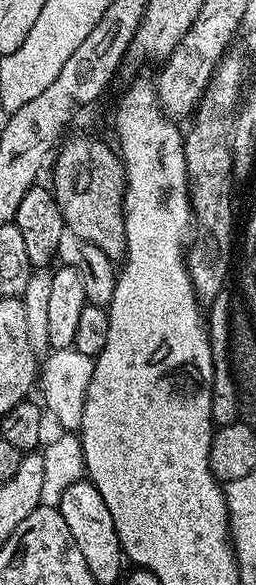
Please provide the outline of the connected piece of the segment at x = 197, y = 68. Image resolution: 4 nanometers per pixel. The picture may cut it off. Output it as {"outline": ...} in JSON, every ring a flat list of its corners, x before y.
{"outline":[[203,16,194,22,197,28,191,26,182,38,182,41,175,46,175,50,169,58,164,61,165,69,157,80,155,87,155,100,160,111,168,119,174,122,181,122,181,112,189,112,189,104,193,100,199,103,207,86,207,76,212,76,217,69,217,52,221,52,221,44,229,40,229,16]]}

